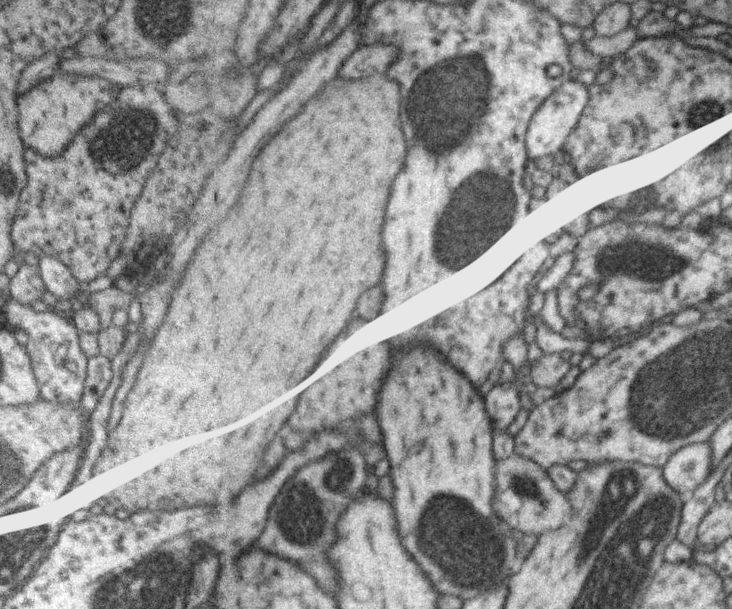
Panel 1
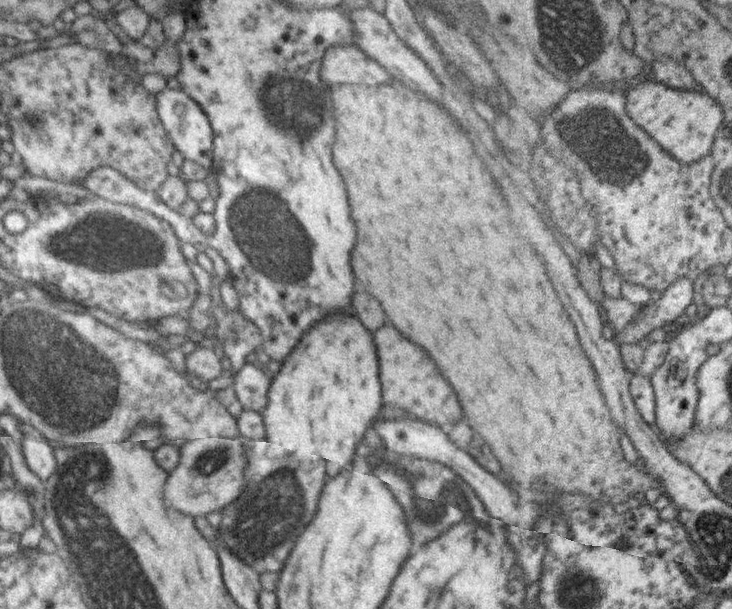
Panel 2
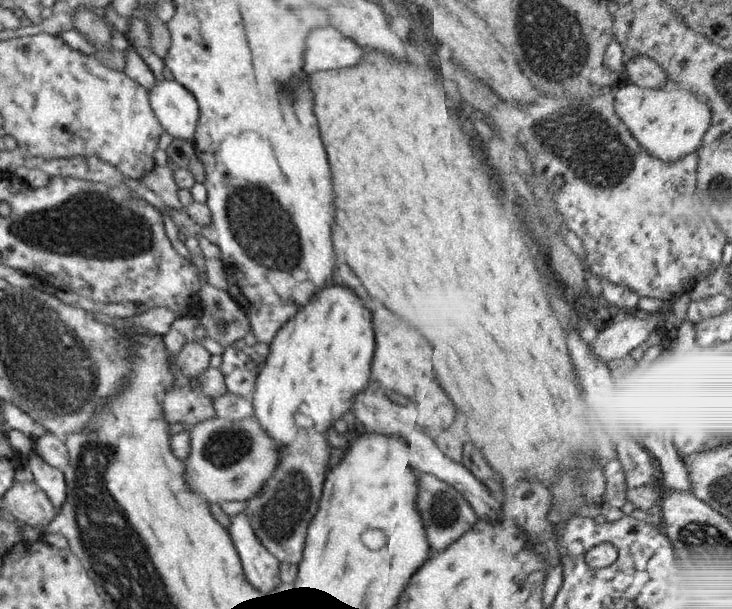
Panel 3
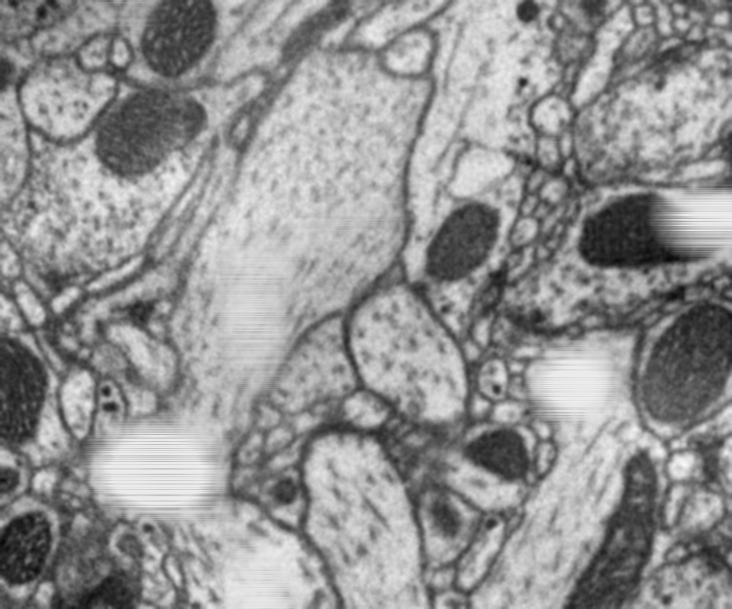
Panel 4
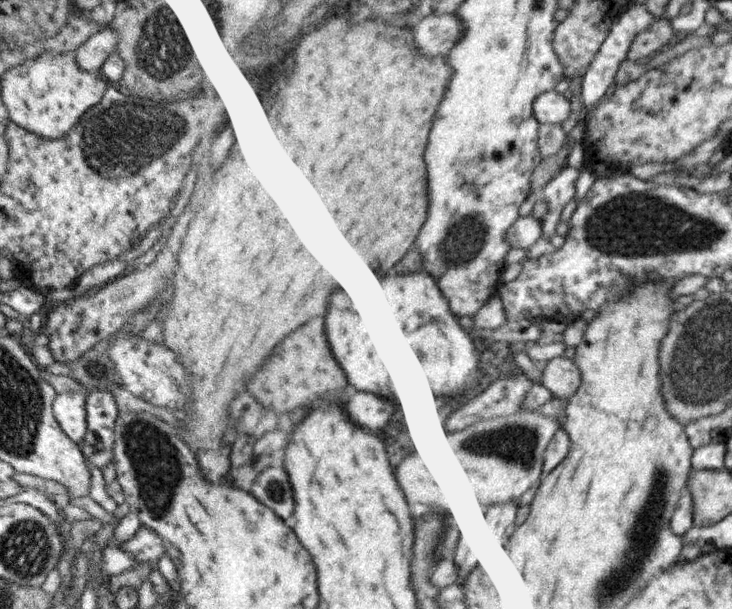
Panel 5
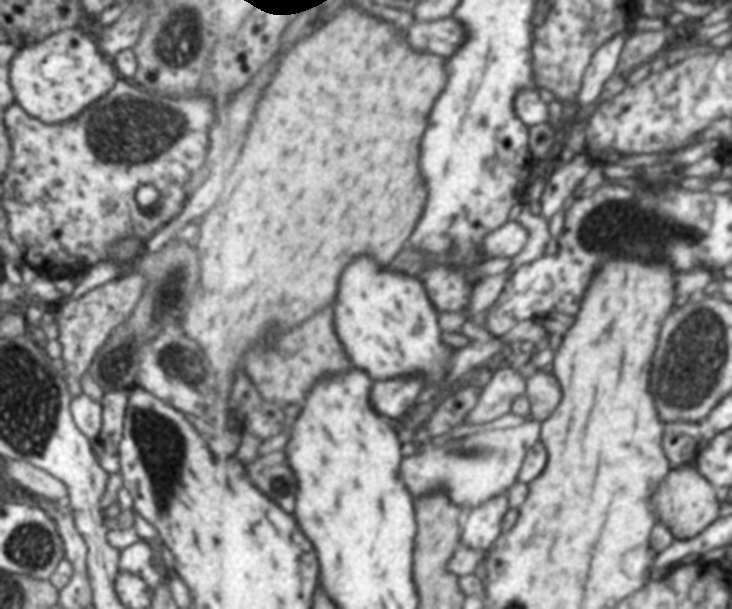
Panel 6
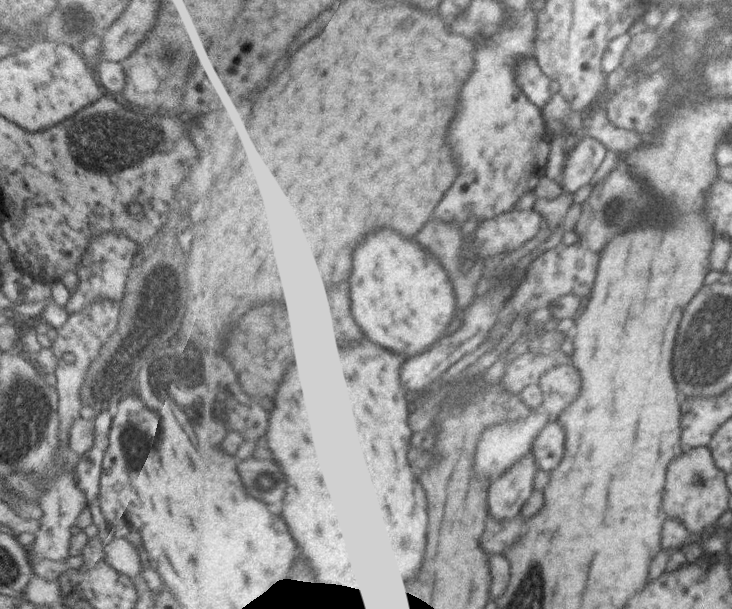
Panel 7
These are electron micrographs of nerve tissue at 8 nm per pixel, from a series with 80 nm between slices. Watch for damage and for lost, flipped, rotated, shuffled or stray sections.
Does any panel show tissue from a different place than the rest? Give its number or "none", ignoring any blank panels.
none

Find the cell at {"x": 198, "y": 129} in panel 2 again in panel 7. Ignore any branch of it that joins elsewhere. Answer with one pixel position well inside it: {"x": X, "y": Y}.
{"x": 531, "y": 79}

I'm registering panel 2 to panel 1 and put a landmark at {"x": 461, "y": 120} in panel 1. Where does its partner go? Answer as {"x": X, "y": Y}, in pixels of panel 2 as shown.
{"x": 278, "y": 131}

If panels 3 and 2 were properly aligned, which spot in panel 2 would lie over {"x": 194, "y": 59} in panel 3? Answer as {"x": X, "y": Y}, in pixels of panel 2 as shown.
{"x": 206, "y": 71}

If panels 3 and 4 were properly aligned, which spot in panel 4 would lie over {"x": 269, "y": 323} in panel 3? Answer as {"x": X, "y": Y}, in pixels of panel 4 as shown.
{"x": 463, "y": 333}

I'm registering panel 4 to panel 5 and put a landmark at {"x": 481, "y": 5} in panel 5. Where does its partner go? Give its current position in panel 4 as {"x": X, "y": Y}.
{"x": 467, "y": 13}

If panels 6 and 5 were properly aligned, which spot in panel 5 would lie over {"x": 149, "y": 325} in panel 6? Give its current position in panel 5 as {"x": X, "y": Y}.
{"x": 135, "y": 333}

